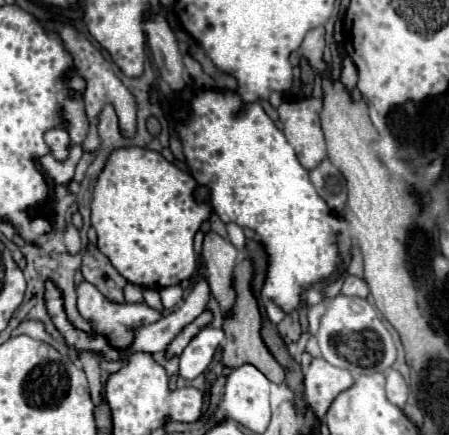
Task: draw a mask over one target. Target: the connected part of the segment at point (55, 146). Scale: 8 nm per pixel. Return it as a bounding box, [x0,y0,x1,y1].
[45,127,71,161]

